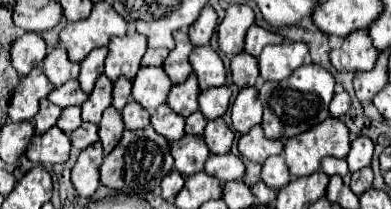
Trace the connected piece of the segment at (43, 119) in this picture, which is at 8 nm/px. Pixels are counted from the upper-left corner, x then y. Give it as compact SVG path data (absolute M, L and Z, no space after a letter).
M43 98L43 102L39 102L39 112L33 118L33 122L35 122L35 134L43 134L49 128L53 128L55 122L57 122L57 118L59 118L59 114L61 114L61 108L55 106L53 102L49 102L47 98Z

